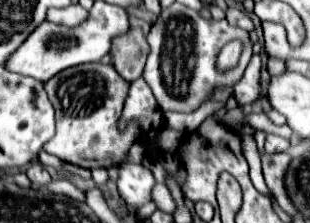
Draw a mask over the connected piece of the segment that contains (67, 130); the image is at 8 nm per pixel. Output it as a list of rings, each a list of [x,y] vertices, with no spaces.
[[[109,62],[71,66],[47,80],[45,90],[57,118],[57,132],[43,146],[45,152],[89,170],[123,162],[123,156],[137,138],[137,126],[131,124],[127,132],[117,130],[129,82],[123,80]]]

